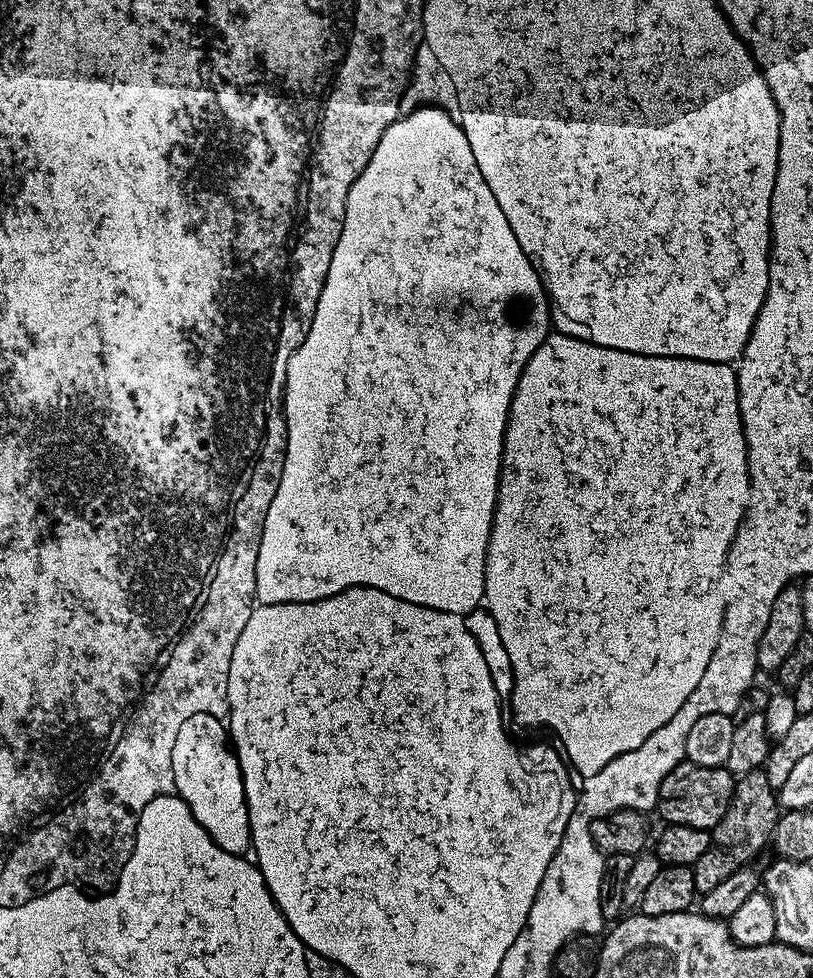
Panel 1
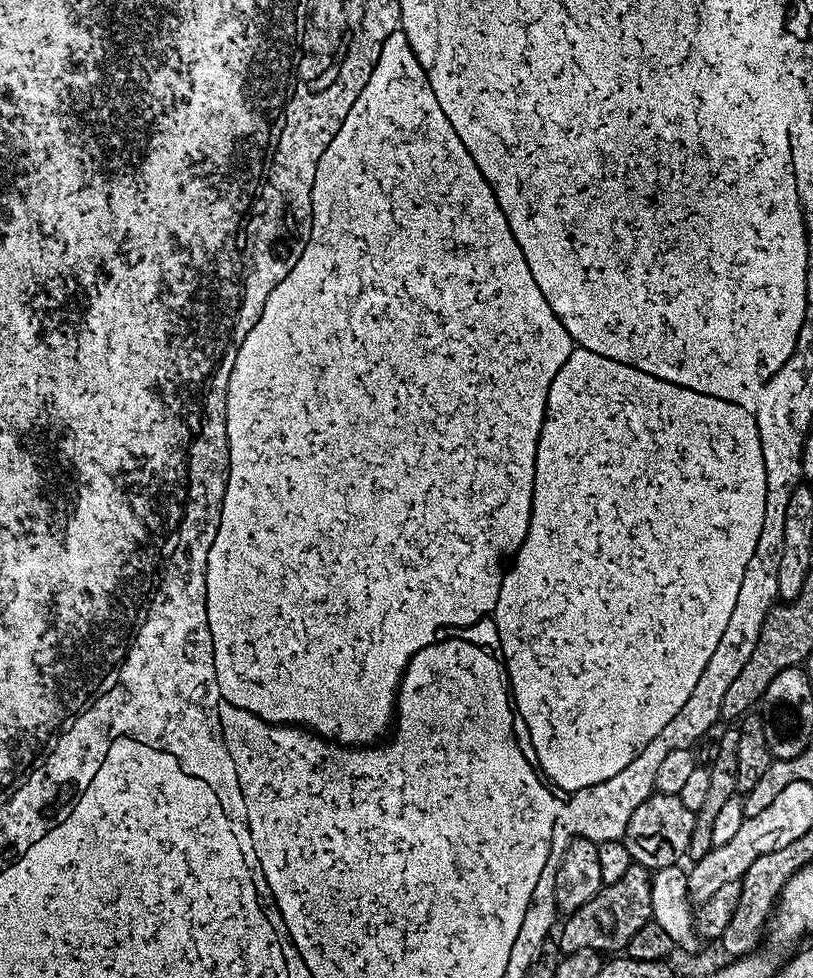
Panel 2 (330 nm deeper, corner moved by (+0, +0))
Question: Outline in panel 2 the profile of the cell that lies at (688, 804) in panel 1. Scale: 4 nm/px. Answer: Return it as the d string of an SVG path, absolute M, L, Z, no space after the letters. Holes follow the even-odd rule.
M656 792L646 797L638 806L638 810L630 814L630 822L622 839L635 863L646 869L655 870L671 864L680 864L688 856L690 838L694 834L695 825L696 813L682 806L679 796Z

